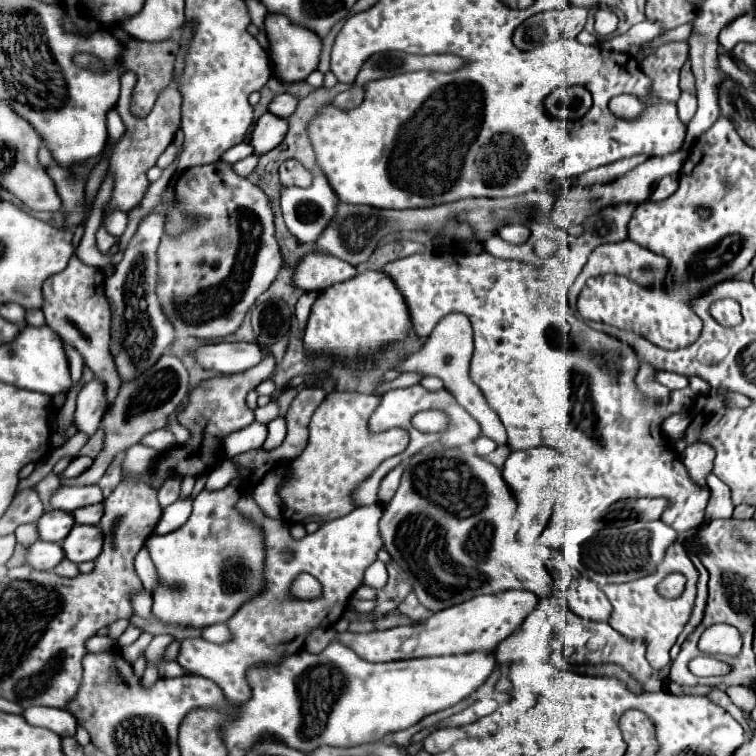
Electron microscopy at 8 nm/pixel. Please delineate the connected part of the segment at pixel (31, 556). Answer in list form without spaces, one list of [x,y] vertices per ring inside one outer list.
[[[35,541],[27,549],[27,565],[37,571],[51,571],[63,557],[65,557],[65,553],[59,543]]]

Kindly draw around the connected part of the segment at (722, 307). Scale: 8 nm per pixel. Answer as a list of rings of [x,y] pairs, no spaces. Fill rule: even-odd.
[[[723,299],[717,301],[711,307],[711,315],[721,323],[721,325],[737,325],[741,321],[741,313],[739,313],[739,305],[731,299]]]

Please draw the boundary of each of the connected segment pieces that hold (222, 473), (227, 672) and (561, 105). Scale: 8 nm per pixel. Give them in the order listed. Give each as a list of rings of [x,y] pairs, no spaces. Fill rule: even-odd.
[[[223,459],[223,465],[219,469],[211,469],[207,483],[205,483],[205,489],[219,491],[219,489],[227,487],[231,483],[231,479],[235,479],[235,473],[237,473],[237,469],[231,465],[231,461]]]
[[[241,495],[235,509],[265,533],[265,589],[243,603],[227,621],[231,631],[229,641],[217,645],[198,642],[198,638],[185,639],[180,642],[177,663],[193,675],[215,681],[229,701],[243,703],[251,695],[247,671],[253,665],[279,663],[283,657],[301,651],[311,631],[331,629],[341,619],[349,597],[363,583],[365,569],[377,561],[377,553],[383,549],[383,539],[377,527],[383,509],[381,505],[357,507],[341,519],[323,523],[315,533],[305,535],[303,539],[293,539],[289,525],[283,519],[265,517],[251,495]],[[287,551],[291,551],[291,555],[287,555]],[[299,573],[309,573],[323,585],[321,597],[297,601],[291,595],[291,583]]]
[[[583,85],[559,87],[545,99],[547,113],[557,119],[581,119],[591,109],[591,105],[591,95]]]

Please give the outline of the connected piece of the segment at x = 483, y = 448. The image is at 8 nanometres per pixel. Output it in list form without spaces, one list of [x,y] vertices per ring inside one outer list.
[[[479,437],[479,439],[475,441],[475,447],[477,447],[477,455],[485,457],[485,455],[489,455],[489,453],[493,453],[493,451],[497,449],[497,443],[491,441],[489,437]]]

